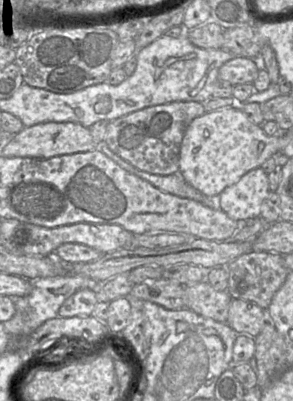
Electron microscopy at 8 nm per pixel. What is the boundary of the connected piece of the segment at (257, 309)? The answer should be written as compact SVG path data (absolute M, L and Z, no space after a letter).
M236 298L231 300L227 324L238 334L246 334L255 338L265 323L265 309L255 302Z

